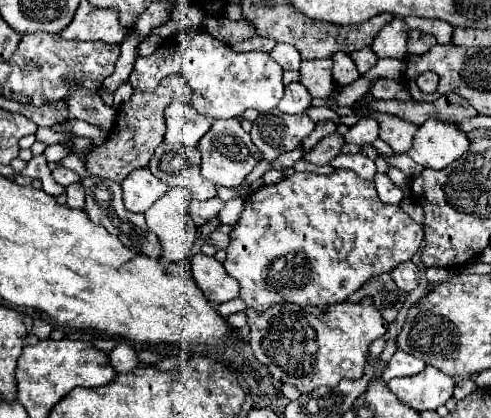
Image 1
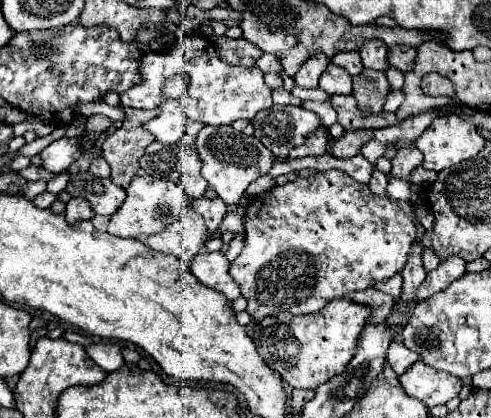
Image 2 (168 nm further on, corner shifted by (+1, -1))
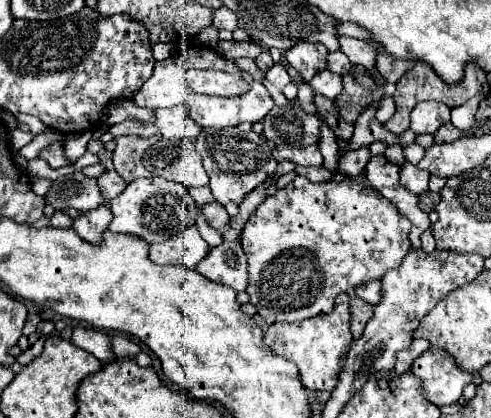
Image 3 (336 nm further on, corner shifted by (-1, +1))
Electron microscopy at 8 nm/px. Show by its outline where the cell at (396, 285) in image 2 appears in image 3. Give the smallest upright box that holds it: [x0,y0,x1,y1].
[355,281,381,305]

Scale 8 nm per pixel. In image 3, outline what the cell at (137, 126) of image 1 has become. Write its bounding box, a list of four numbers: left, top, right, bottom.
[113,135,157,183]

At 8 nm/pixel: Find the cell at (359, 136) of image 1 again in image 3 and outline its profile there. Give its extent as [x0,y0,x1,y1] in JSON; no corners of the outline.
[411,101,451,135]

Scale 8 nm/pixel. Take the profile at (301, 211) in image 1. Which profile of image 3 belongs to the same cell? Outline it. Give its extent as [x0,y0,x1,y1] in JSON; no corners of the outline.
[241,177,411,323]

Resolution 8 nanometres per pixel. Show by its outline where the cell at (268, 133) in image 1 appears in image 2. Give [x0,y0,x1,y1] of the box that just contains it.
[251,105,319,157]

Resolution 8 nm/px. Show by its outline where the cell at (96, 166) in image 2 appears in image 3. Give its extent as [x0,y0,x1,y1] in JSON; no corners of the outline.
[99,171,127,203]

